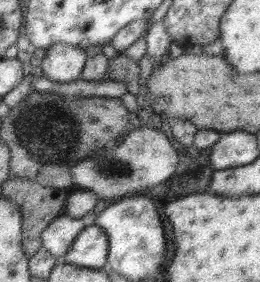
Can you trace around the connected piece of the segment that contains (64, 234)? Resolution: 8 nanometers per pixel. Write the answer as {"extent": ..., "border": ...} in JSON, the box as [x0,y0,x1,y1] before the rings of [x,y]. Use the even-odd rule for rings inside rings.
{"extent":[41,213,84,262],"border":[[[62,213],[41,231],[43,246],[57,257],[58,262],[63,262],[66,251],[84,228],[82,218]]]}

